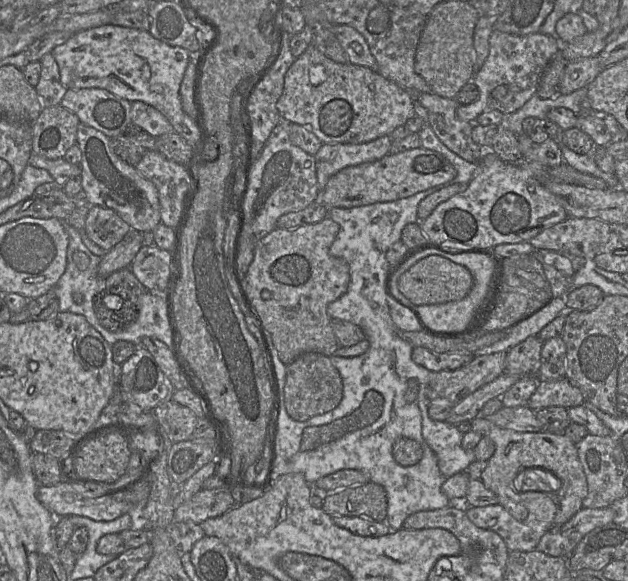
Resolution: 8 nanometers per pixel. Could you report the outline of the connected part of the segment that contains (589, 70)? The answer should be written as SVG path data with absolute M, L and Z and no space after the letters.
M598 56L569 62L564 70L559 93L567 95L587 87L603 69Z

